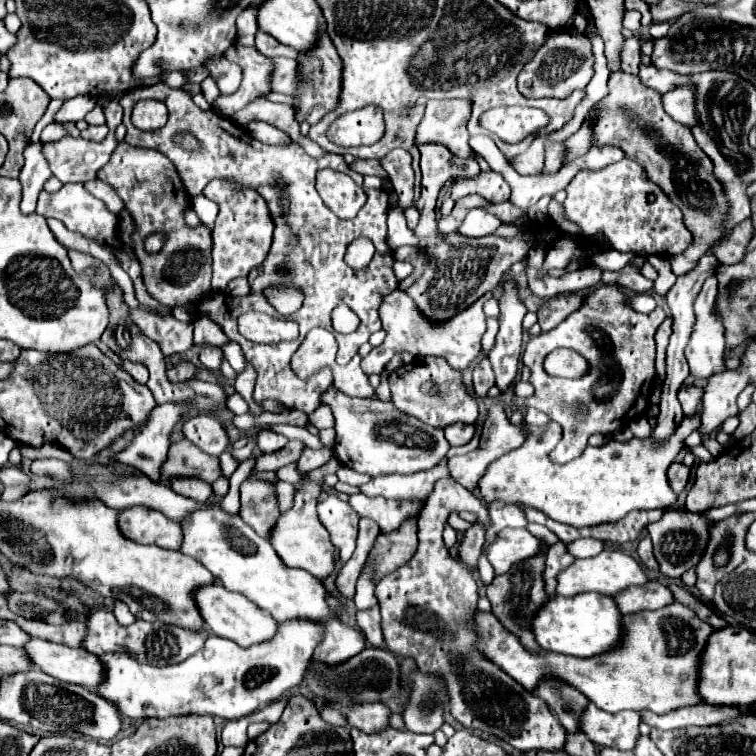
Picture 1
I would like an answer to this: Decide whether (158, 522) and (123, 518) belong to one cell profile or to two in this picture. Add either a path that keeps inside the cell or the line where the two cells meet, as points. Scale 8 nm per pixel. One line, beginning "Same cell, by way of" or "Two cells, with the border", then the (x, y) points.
Same cell, by way of (142, 515)

